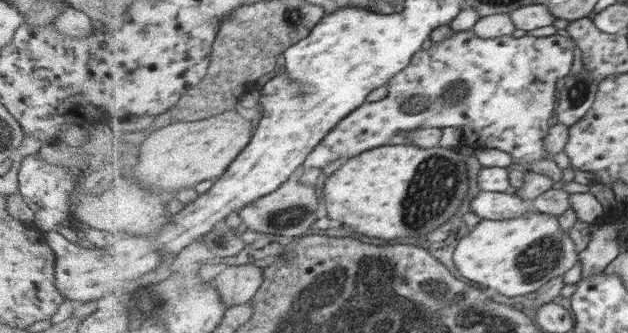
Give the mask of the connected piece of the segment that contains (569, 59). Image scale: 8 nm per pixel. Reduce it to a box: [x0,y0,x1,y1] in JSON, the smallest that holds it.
[302,30,576,168]

